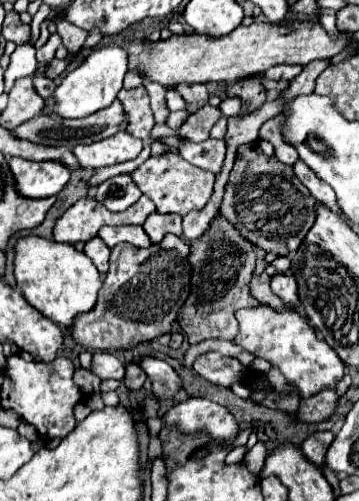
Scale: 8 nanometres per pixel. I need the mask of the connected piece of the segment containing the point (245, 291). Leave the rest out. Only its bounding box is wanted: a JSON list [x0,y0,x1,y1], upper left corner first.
[178,214,262,344]

